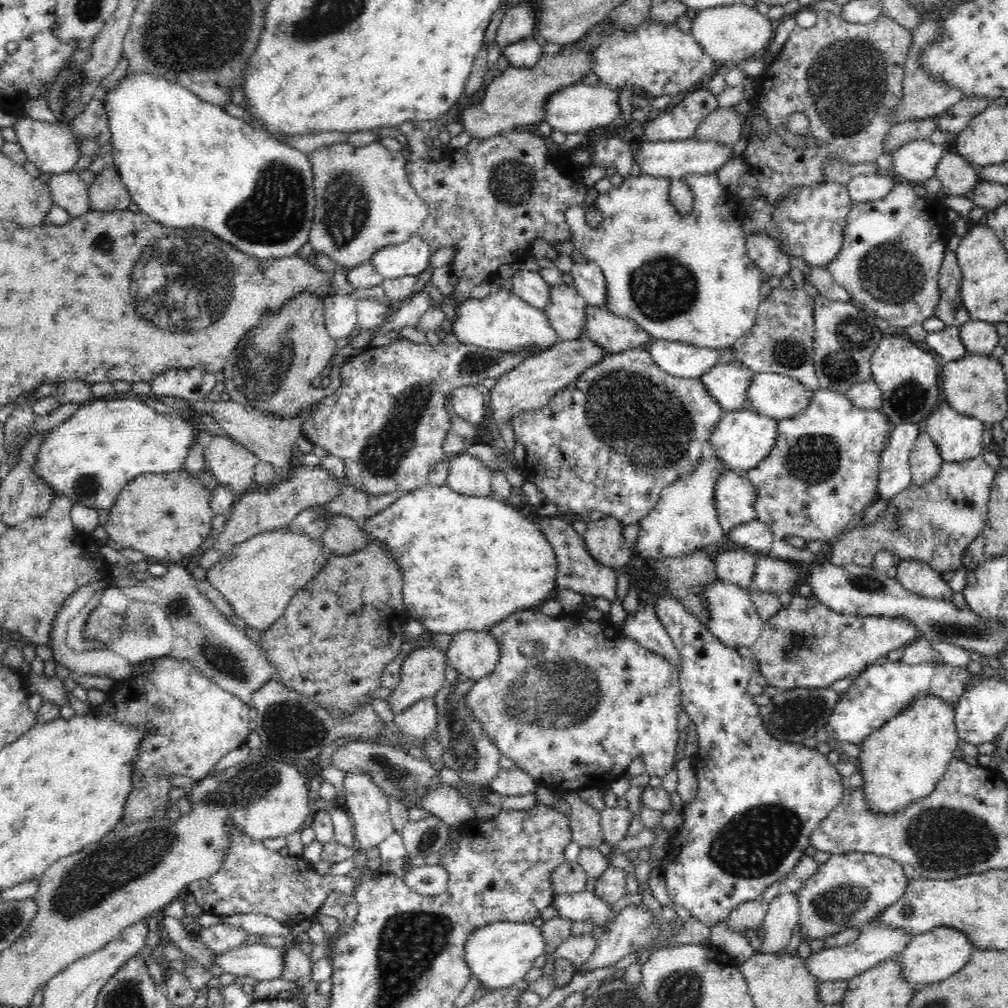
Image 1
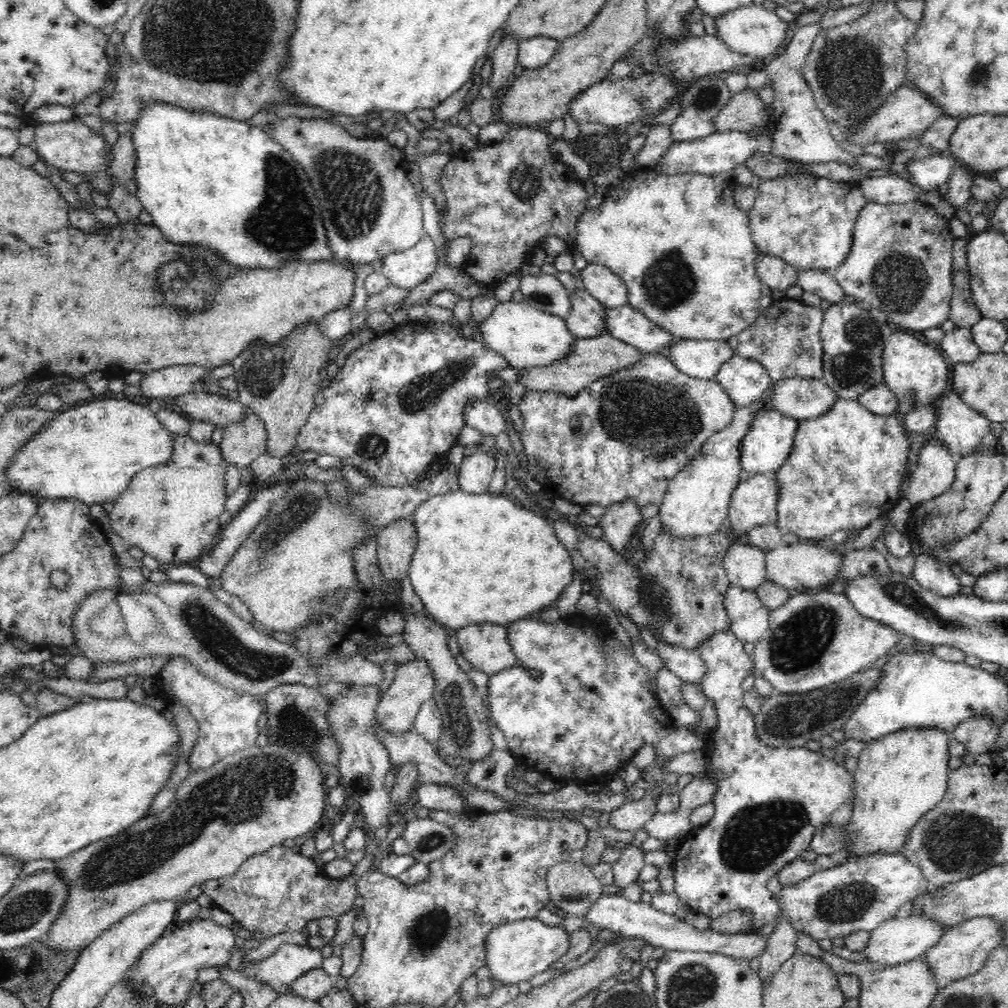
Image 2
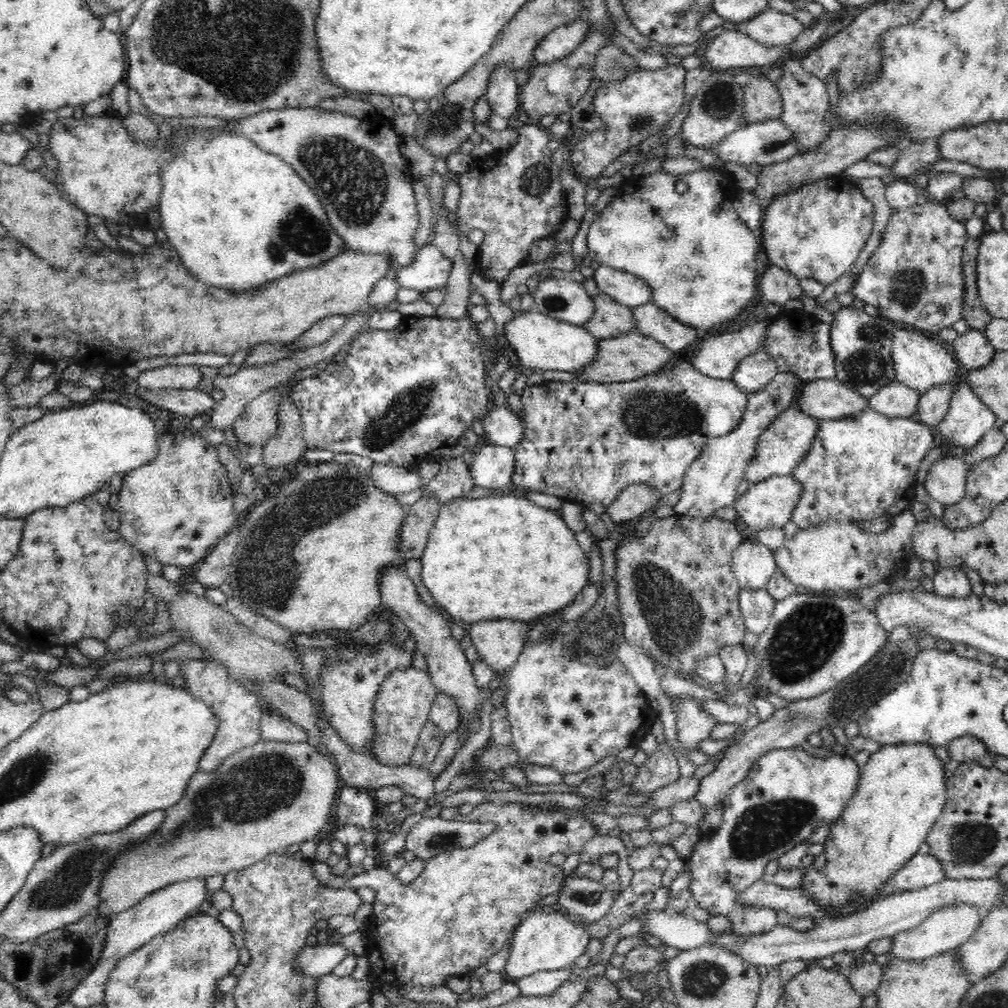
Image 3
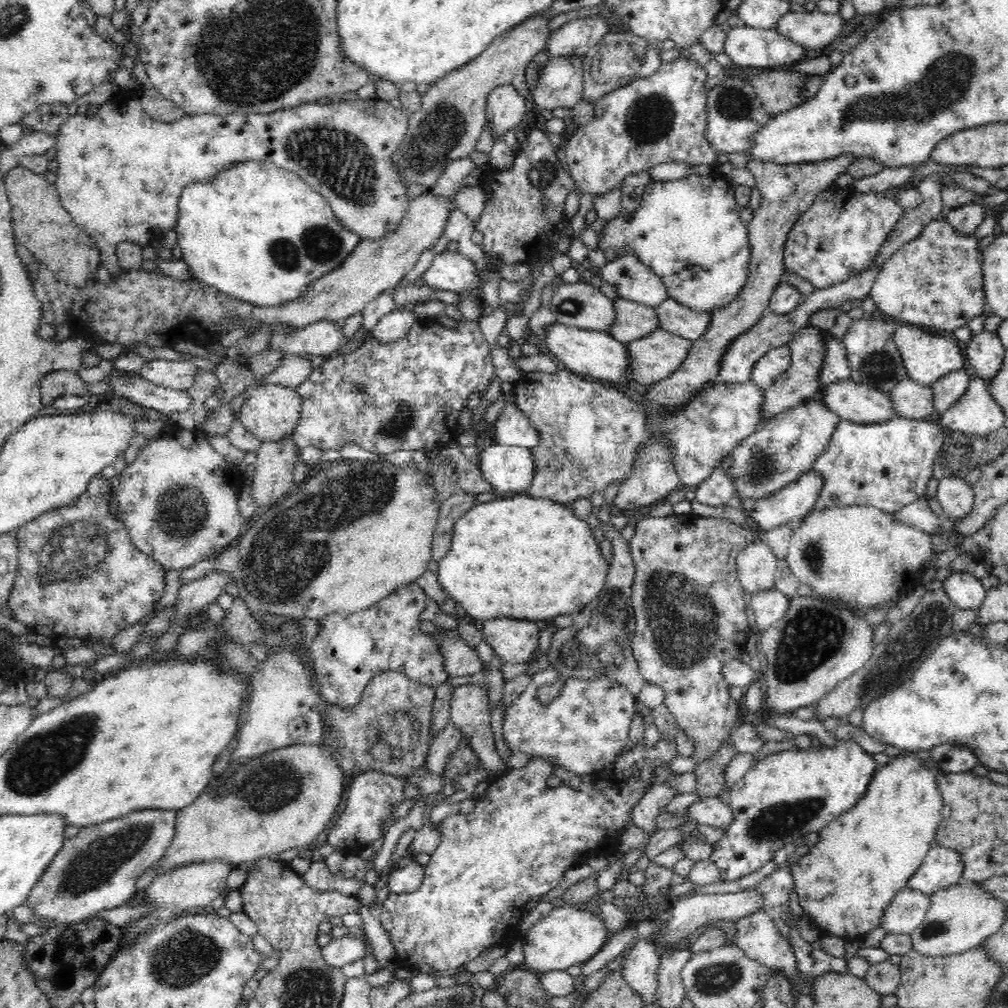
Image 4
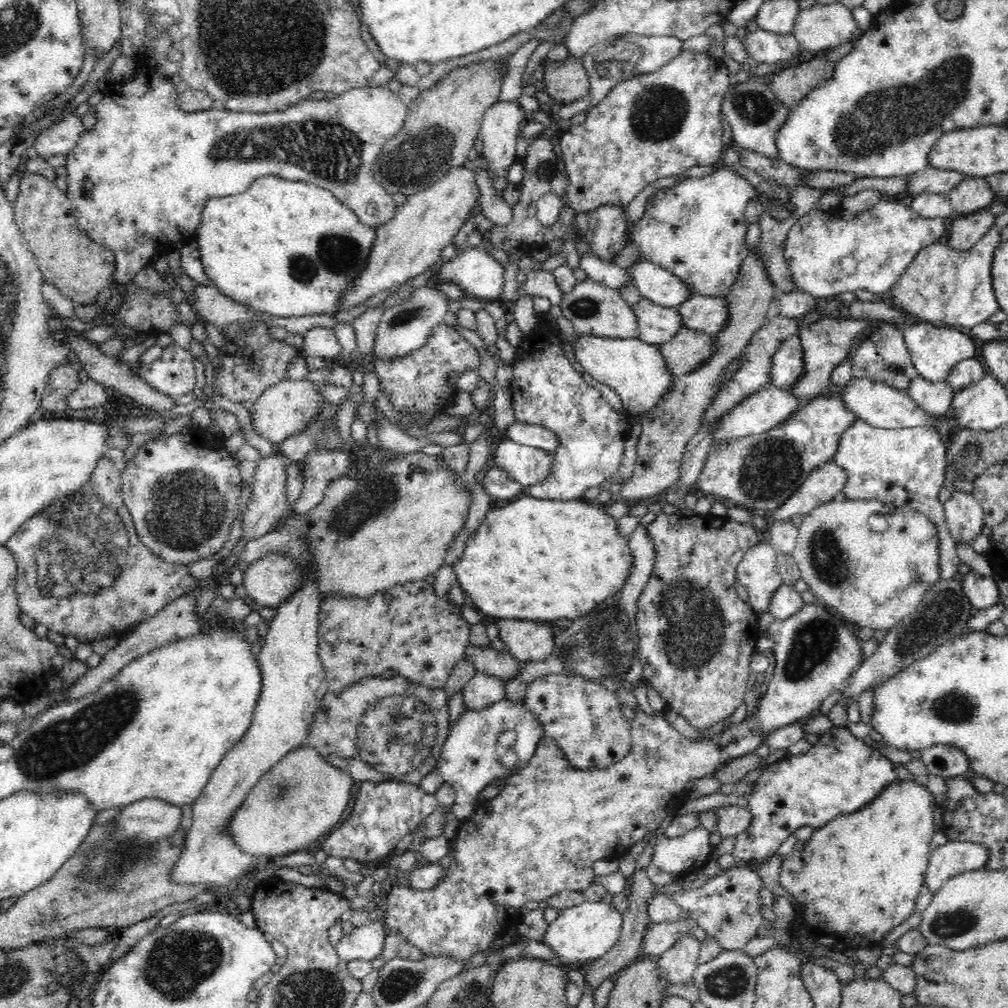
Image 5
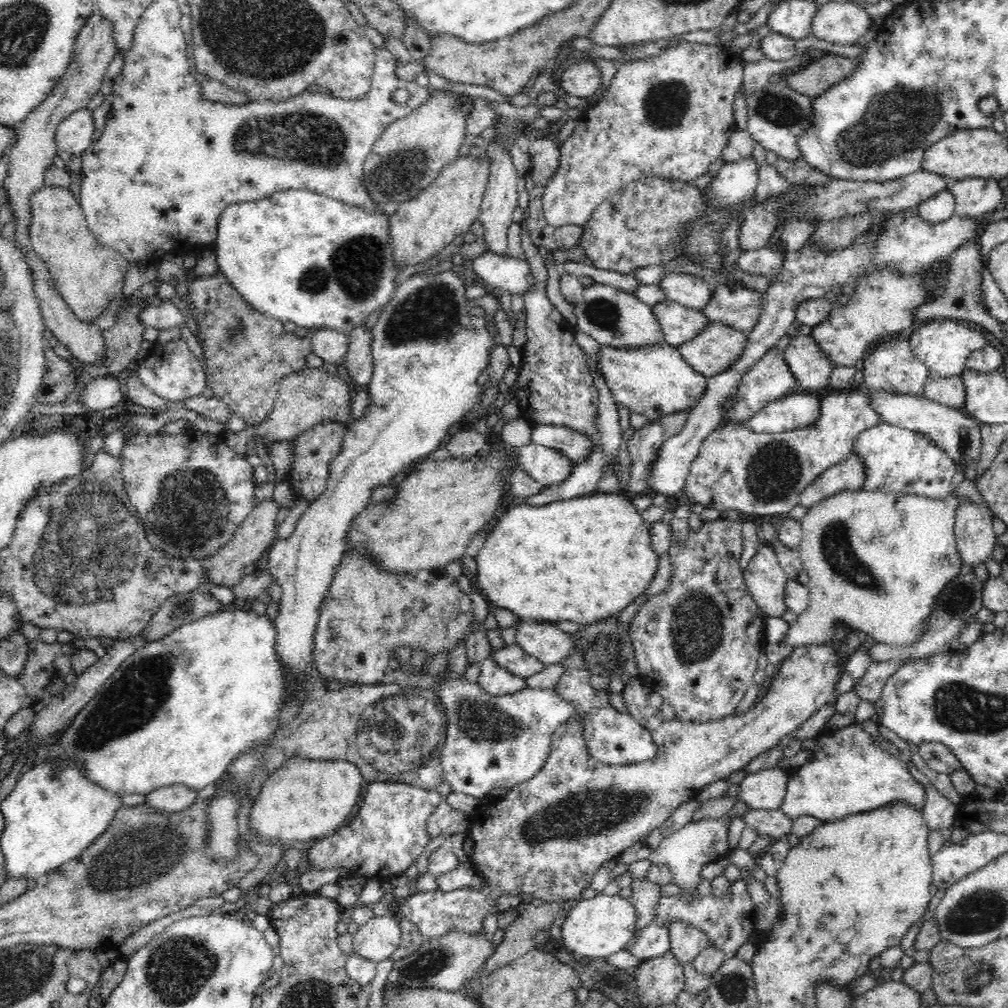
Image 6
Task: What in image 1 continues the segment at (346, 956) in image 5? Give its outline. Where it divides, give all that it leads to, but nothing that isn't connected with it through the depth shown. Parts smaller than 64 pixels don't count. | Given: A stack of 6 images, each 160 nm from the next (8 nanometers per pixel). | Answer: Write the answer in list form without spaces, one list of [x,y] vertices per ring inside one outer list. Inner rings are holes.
[[[264,943],[244,944],[224,953],[213,953],[213,963],[221,972],[234,974],[236,977],[249,976],[258,981],[269,981],[281,977],[286,951],[285,947],[278,949]]]

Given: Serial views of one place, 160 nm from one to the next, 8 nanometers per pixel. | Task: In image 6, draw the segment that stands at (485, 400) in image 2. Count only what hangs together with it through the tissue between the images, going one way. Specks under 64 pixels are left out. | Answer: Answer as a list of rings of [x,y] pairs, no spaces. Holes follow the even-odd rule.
[[[543,424],[531,425],[531,442],[553,448],[573,463],[589,457],[591,450],[600,445],[597,439],[591,440],[573,428]]]

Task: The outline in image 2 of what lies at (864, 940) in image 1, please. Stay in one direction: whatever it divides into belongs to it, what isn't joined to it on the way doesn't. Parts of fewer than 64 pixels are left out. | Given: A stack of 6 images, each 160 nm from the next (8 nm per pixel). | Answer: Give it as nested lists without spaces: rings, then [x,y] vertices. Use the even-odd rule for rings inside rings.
[[[914,914],[894,916],[871,931],[862,954],[865,956],[866,962],[878,962],[887,965],[910,962],[915,958],[922,958],[923,954],[940,940],[944,929],[948,927],[950,926],[942,926],[925,916]]]

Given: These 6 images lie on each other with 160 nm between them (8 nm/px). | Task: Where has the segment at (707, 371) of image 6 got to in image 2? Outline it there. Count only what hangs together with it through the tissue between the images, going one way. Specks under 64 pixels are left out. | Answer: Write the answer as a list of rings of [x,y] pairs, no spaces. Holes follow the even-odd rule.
[[[604,332],[602,335],[592,338],[577,338],[573,342],[571,353],[568,353],[561,361],[555,362],[546,368],[520,369],[520,378],[517,382],[524,384],[526,390],[532,392],[564,392],[574,395],[579,390],[590,386],[591,382],[610,376],[614,372],[632,368],[644,354],[641,350],[614,338]]]

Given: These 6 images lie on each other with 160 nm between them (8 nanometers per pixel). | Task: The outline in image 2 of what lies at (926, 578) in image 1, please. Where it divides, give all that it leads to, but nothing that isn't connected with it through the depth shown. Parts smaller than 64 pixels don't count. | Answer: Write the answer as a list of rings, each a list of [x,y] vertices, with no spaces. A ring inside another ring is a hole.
[[[915,555],[913,578],[926,590],[940,597],[950,597],[960,592],[960,579],[954,575],[950,564],[930,555]]]

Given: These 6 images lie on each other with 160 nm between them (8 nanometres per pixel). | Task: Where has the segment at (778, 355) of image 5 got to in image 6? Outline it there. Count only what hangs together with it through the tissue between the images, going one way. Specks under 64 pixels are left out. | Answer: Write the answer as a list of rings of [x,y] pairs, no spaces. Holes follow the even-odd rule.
[[[811,335],[792,337],[782,355],[797,382],[798,394],[824,388],[836,368]]]

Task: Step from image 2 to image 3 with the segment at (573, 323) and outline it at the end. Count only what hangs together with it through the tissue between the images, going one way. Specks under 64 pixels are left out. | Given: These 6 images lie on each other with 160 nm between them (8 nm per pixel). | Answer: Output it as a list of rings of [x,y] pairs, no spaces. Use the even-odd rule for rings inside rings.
[[[600,292],[591,299],[594,301],[595,311],[583,327],[589,330],[594,338],[614,338],[635,330],[630,306],[622,306],[611,296]]]

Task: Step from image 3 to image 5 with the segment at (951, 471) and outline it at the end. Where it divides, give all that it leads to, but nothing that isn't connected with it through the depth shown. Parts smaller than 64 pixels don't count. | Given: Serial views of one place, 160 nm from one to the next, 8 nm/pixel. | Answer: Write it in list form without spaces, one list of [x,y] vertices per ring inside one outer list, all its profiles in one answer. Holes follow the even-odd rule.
[[[954,489],[950,498],[943,504],[945,523],[957,543],[970,545],[980,536],[984,524],[984,513],[980,501],[973,493]]]

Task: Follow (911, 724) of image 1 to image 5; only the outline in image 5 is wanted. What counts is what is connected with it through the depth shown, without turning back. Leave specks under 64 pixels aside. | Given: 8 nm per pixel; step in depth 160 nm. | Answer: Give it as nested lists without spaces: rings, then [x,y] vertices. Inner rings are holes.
[[[900,779],[885,786],[873,801],[856,812],[837,816],[816,829],[802,852],[793,851],[782,862],[780,883],[801,907],[795,912],[791,931],[799,934],[802,940],[836,952],[881,942],[892,928],[914,912],[933,848],[930,842],[935,832],[936,807],[924,779]]]

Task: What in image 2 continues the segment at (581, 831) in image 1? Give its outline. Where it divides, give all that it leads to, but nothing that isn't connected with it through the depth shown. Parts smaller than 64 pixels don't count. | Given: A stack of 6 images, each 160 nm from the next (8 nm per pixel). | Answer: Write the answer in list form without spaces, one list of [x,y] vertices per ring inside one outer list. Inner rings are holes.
[[[598,826],[596,830],[588,831],[589,837],[583,850],[583,863],[589,867],[601,862],[601,856],[607,849],[606,842],[622,841],[631,843],[633,840],[632,831],[616,830],[614,827]]]

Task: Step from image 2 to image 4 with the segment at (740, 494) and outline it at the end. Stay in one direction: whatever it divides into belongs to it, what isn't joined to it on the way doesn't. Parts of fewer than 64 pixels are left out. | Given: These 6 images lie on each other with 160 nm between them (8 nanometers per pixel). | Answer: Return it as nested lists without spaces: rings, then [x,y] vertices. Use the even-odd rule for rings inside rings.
[[[810,470],[769,497],[743,499],[740,508],[758,523],[761,532],[772,530],[808,515],[823,486],[821,474]]]

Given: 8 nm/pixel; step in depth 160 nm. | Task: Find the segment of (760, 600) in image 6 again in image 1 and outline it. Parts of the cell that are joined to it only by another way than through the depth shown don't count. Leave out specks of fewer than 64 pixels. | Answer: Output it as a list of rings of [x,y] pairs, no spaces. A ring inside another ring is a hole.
[[[745,548],[724,551],[714,559],[716,575],[724,583],[750,589],[754,582],[754,570],[756,570],[758,557],[758,553]]]

